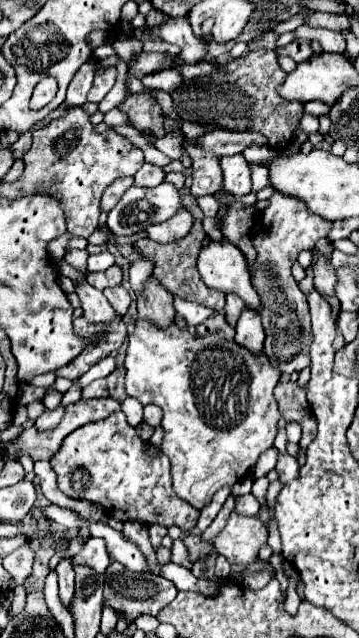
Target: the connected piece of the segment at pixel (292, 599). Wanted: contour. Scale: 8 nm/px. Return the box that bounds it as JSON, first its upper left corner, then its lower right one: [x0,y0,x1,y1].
[285,577,301,615]

